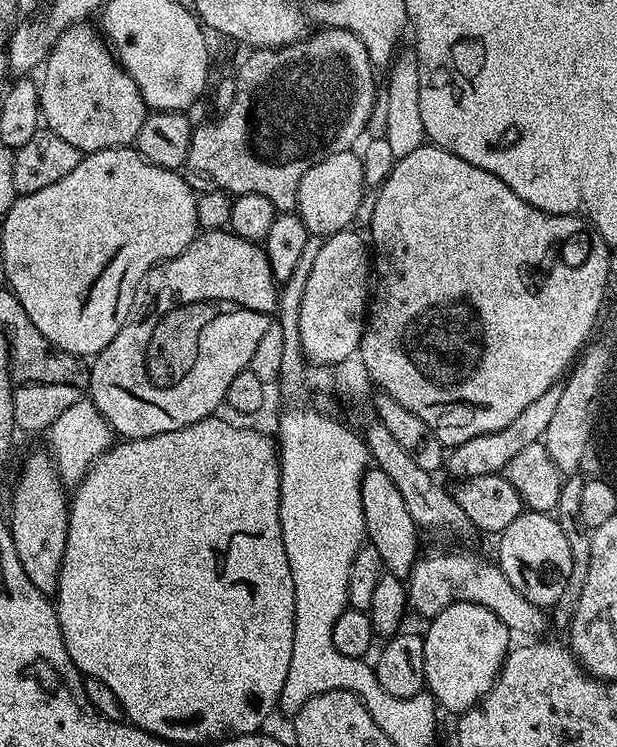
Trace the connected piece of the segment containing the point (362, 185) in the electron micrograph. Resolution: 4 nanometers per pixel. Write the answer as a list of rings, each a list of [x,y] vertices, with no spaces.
[[[352,150],[332,154],[306,170],[296,191],[297,215],[302,218],[309,235],[327,238],[345,231],[359,215],[361,202],[366,195],[367,184],[362,174],[359,153]]]

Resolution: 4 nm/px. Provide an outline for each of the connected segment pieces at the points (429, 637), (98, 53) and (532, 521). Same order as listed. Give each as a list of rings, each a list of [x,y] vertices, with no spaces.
[[[458,602],[446,606],[437,616],[431,617],[428,632],[423,633],[424,653],[426,654],[426,674],[424,683],[427,691],[432,693],[437,705],[453,714],[459,714],[474,707],[496,685],[496,677],[504,665],[510,651],[510,633],[508,627],[497,618],[486,606],[478,606],[470,602]]]
[[[81,22],[60,35],[43,65],[44,77],[38,80],[40,92],[40,115],[47,131],[58,134],[65,142],[70,142],[81,154],[101,152],[107,148],[122,148],[131,145],[146,115],[144,98],[134,78],[125,72],[116,59],[113,49],[106,43],[99,31],[91,28],[91,23]]]
[[[525,510],[498,536],[498,563],[506,578],[510,578],[510,586],[514,586],[522,598],[530,598],[530,602],[545,610],[563,598],[572,576],[572,544],[559,522],[552,518],[547,512]]]

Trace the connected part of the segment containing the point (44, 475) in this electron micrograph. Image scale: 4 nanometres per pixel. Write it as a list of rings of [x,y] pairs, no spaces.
[[[36,452],[29,458],[28,469],[16,484],[16,490],[12,494],[10,527],[14,550],[18,550],[18,562],[22,562],[26,578],[30,578],[30,582],[34,582],[38,590],[52,594],[60,581],[60,563],[66,554],[70,496],[51,459],[41,452]]]

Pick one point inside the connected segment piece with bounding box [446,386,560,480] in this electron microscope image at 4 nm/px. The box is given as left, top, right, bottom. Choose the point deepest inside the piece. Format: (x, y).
(488, 453)

